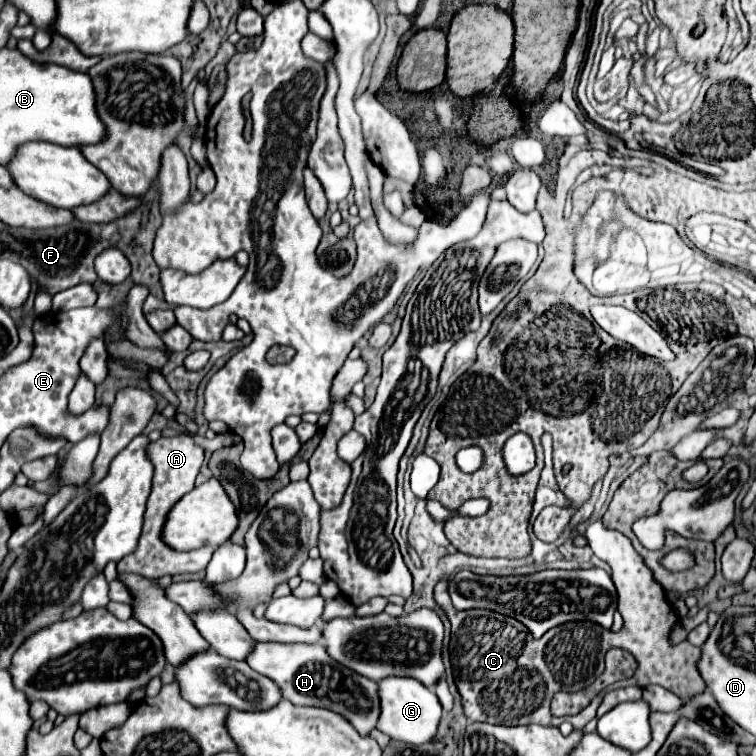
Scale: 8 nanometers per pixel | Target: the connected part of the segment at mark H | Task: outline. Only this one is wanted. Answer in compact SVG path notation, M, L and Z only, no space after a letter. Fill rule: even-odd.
M257 643L255 651L247 657L247 663L261 675L267 675L269 679L273 679L279 689L283 691L283 697L289 699L295 705L309 705L309 707L323 707L329 711L335 711L339 715L343 715L349 723L353 723L353 727L367 737L375 727L377 727L377 717L381 715L381 701L377 699L377 683L361 677L359 673L353 673L349 667L333 661L333 657L329 657L329 653L325 653L325 645L323 643Z

